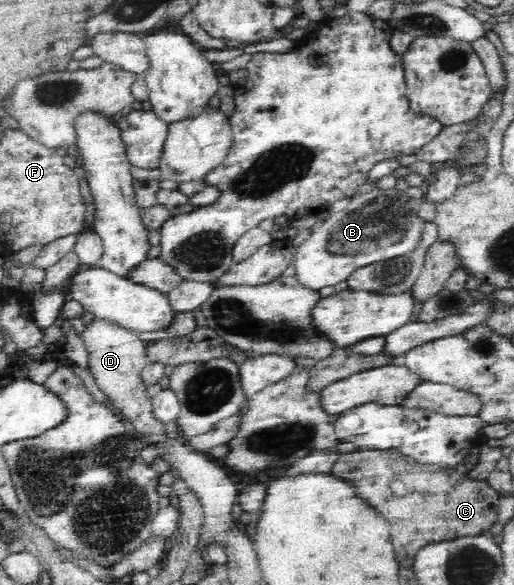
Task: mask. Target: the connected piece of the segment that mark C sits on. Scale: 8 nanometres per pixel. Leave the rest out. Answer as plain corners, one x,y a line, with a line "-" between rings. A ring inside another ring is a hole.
358,450
339,454
330,474
342,478
352,484
360,498
370,504
378,516
386,518
392,526
392,544
400,564
410,565
415,554
428,543
442,542
448,539
468,535
484,535
498,518
498,492
485,480
474,480
467,474
459,474
456,470
442,470
438,466
420,466
412,462
412,458
404,458
396,454
396,450

